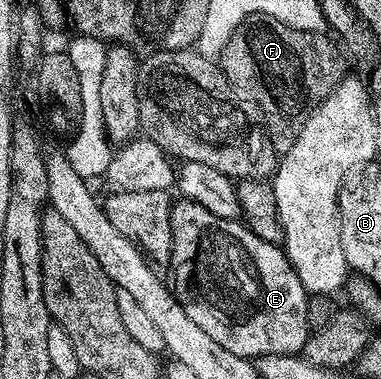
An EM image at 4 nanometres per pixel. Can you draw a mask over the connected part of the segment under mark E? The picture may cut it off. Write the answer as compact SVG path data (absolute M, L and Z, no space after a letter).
M184 199L173 201L171 231L173 232L173 246L169 252L167 265L168 268L173 268L173 281L171 280L173 296L185 308L187 315L191 315L191 320L202 331L207 331L207 335L211 335L211 339L215 339L215 343L219 343L219 347L227 347L227 351L231 351L231 355L239 355L250 359L266 357L267 355L297 355L304 350L311 332L307 323L307 303L309 302L310 294L305 292L303 283L295 275L293 265L287 259L284 248L280 244L259 239L240 220L228 221L227 219L219 219L219 215L211 215L211 211L207 211L207 207L199 207L199 203Z

